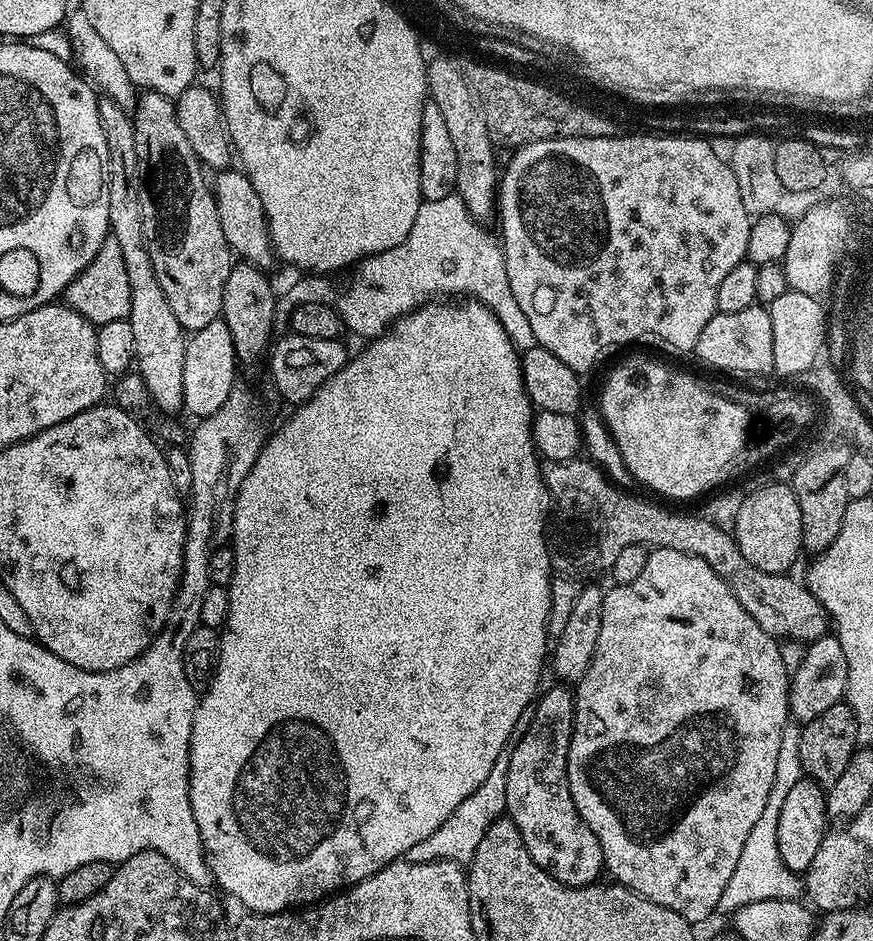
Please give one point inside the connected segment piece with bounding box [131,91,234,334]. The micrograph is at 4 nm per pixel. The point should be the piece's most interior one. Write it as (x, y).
(182, 234)

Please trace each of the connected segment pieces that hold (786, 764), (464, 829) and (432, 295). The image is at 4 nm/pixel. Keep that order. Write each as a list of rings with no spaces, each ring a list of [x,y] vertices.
[[[789,722],[784,727],[782,746],[778,746],[778,762],[770,798],[766,798],[766,806],[758,817],[758,823],[750,829],[750,835],[746,838],[746,846],[742,846],[738,866],[734,866],[734,875],[730,877],[730,882],[726,882],[724,900],[728,902],[732,900],[733,909],[741,908],[743,904],[749,904],[755,900],[796,898],[805,891],[805,881],[797,873],[791,872],[786,862],[782,862],[782,854],[778,854],[778,814],[782,810],[782,802],[794,786],[794,782],[798,782],[805,775],[802,760],[799,757],[801,729],[801,725],[796,722]]]
[[[536,701],[526,705],[518,721],[514,722],[514,729],[507,738],[506,746],[498,754],[498,762],[494,762],[494,770],[490,770],[486,782],[482,782],[482,786],[478,786],[478,790],[474,790],[474,794],[470,794],[470,798],[466,798],[466,802],[462,802],[462,806],[458,806],[458,810],[454,810],[454,814],[446,818],[446,822],[442,822],[438,830],[434,830],[434,834],[430,834],[430,838],[422,838],[418,846],[408,851],[407,859],[416,864],[431,860],[454,860],[464,866],[474,858],[474,850],[478,850],[478,842],[482,842],[482,834],[486,834],[486,830],[490,830],[492,823],[505,815],[506,770],[510,766],[510,754],[513,753],[513,746],[522,740],[523,734],[526,734],[526,730],[532,725],[535,710],[537,710]]]
[[[459,194],[437,200],[424,200],[418,210],[418,218],[414,218],[414,226],[408,237],[398,242],[398,246],[367,256],[355,265],[356,277],[349,282],[345,292],[337,294],[334,307],[340,313],[345,329],[349,333],[352,331],[356,336],[382,336],[406,313],[440,298],[440,276],[444,276],[444,248],[448,248],[448,244],[460,244],[460,240],[476,240],[476,236],[480,236],[480,232],[476,232],[480,224],[472,228],[475,223],[477,220],[466,210]]]

